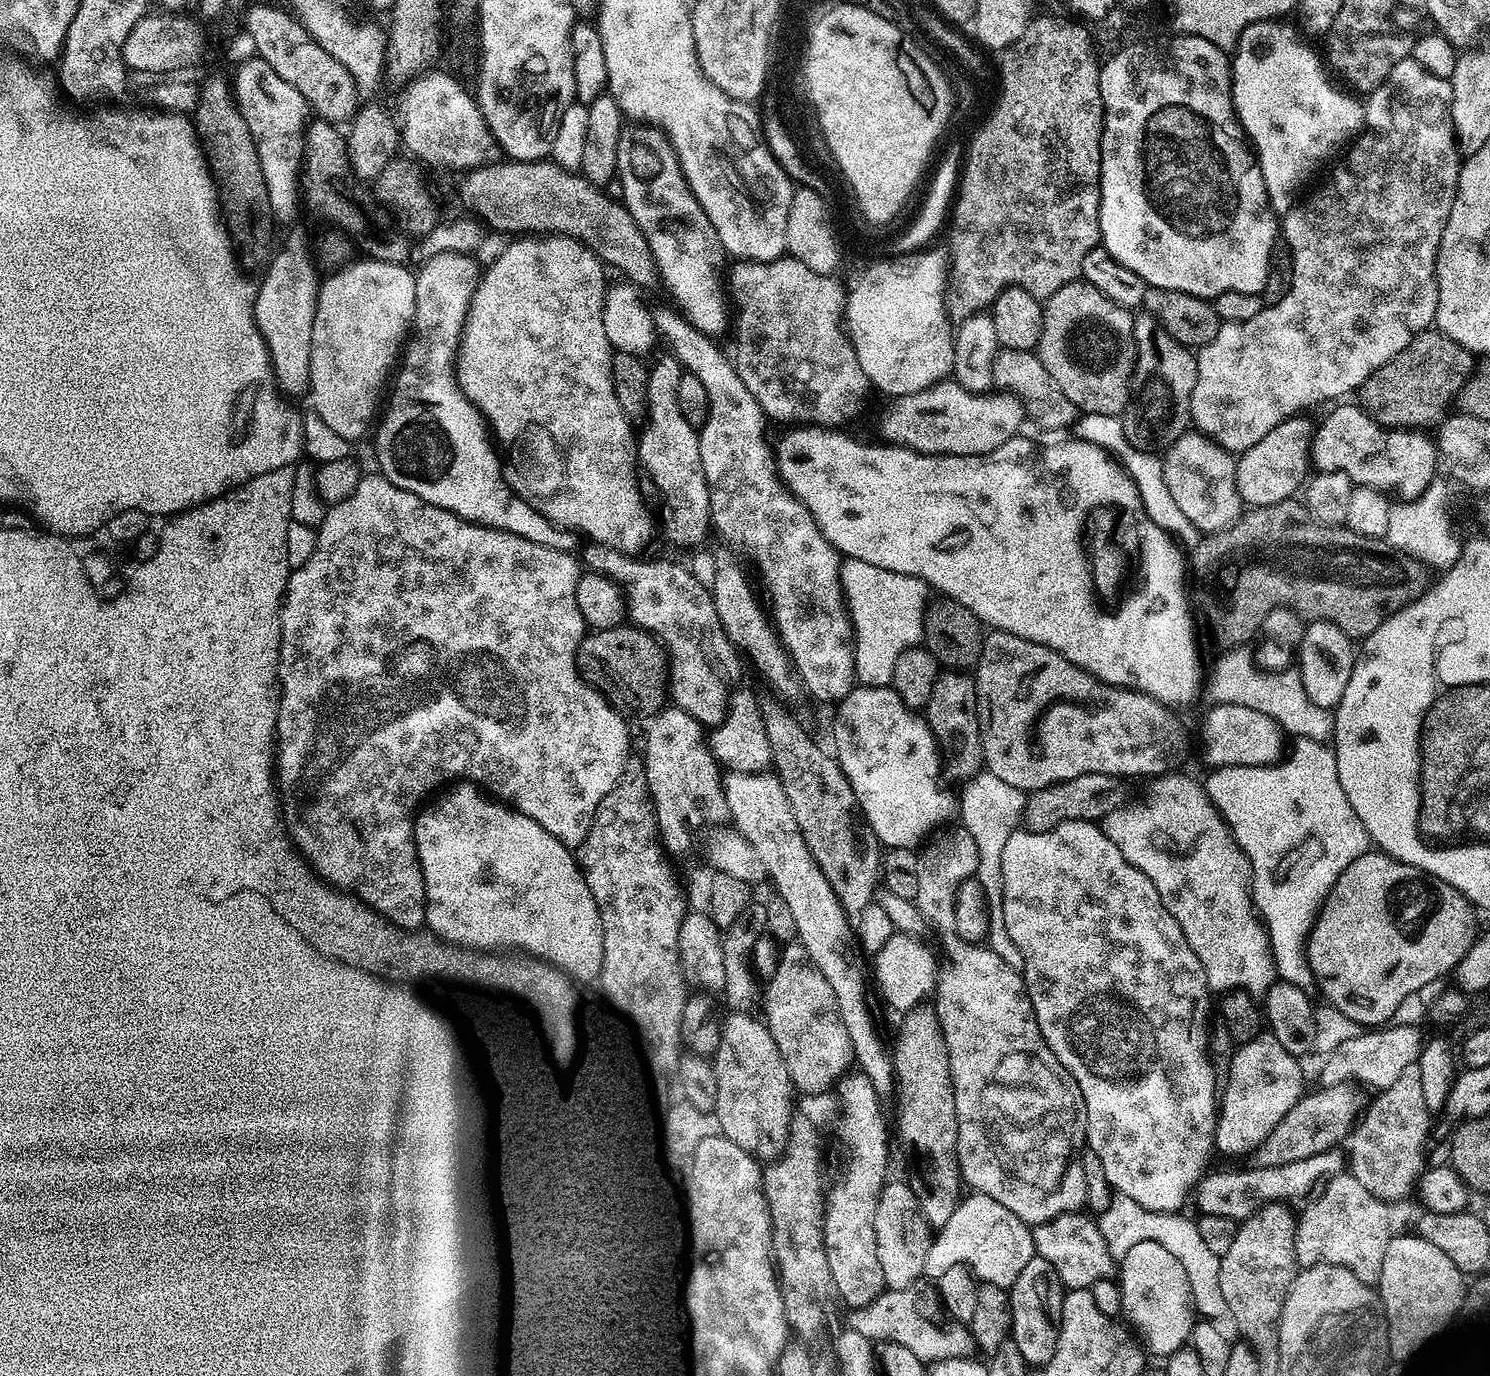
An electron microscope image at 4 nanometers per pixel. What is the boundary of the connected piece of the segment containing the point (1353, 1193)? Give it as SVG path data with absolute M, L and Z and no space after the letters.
M1347 1178L1331 1180L1306 1206L1292 1213L1292 1225L1288 1231L1288 1253L1293 1269L1307 1264L1338 1266L1354 1278L1370 1282L1378 1266L1378 1254L1386 1243L1380 1233L1381 1209L1370 1202Z

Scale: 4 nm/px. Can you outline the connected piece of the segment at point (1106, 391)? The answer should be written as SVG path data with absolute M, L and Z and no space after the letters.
M1083 279L1073 280L1072 283L1062 286L1062 290L1055 292L1050 299L1043 301L1044 317L1042 323L1038 326L1038 342L1036 343L1036 351L1034 359L1037 366L1042 370L1042 374L1046 374L1046 378L1050 378L1050 386L1054 386L1054 390L1058 390L1058 394L1062 398L1066 398L1066 402L1070 402L1070 406L1074 406L1074 410L1078 410L1089 421L1092 420L1116 420L1119 421L1127 412L1129 404L1132 402L1132 391L1136 389L1136 375L1140 369L1140 343L1138 342L1138 334L1136 333L1136 321L1133 313L1127 308L1118 306L1110 298L1106 298L1106 294L1098 291L1093 284L1085 284Z

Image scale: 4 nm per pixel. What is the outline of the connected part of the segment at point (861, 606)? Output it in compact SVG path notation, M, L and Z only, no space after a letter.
M857 560L845 567L844 581L856 619L856 679L861 685L888 684L893 657L900 652L912 627L915 629L918 624L917 581L886 574L886 570L874 570L874 566Z

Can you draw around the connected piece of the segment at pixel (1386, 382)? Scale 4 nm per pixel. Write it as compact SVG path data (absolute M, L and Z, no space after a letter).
M1432 329L1413 337L1393 361L1374 370L1356 390L1357 403L1387 430L1426 430L1443 419L1446 403L1467 375L1472 353L1451 344Z

